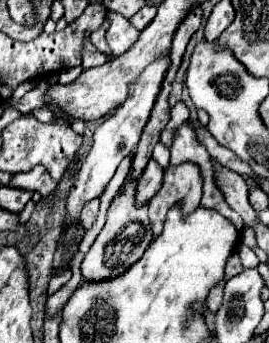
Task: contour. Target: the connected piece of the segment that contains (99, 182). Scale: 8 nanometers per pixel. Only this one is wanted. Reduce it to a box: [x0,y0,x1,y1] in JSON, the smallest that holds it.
[67,53,171,217]

